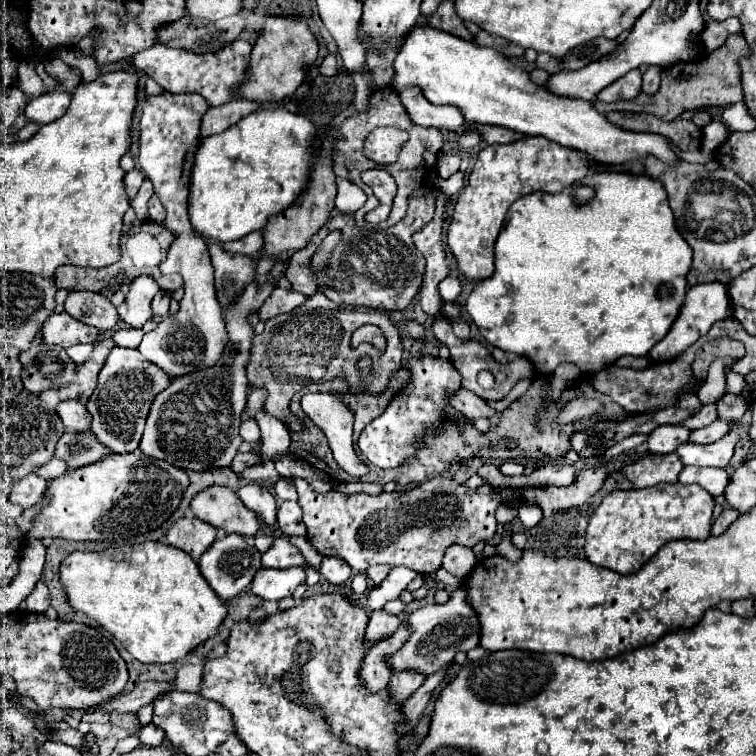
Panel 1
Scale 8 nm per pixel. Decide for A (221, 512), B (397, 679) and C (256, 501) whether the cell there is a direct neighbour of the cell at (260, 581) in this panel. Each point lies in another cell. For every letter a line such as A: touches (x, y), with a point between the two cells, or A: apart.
A: apart
B: apart
C: apart

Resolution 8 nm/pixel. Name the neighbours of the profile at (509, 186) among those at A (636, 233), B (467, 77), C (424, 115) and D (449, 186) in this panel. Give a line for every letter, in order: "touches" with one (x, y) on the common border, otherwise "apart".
A: touches (506, 217)
B: touches (561, 145)
C: apart
D: touches (464, 186)

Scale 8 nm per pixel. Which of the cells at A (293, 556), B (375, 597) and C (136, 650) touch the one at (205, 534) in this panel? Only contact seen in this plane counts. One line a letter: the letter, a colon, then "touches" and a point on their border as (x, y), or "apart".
A: apart
B: apart
C: touches (182, 550)

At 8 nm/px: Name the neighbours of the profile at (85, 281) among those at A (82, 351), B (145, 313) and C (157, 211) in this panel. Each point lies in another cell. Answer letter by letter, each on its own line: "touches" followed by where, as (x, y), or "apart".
A: apart
B: touches (148, 276)
C: touches (155, 221)

